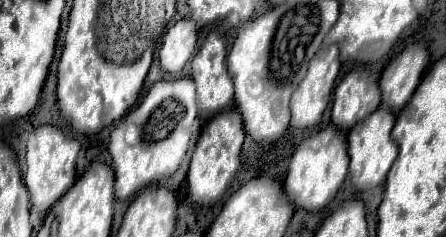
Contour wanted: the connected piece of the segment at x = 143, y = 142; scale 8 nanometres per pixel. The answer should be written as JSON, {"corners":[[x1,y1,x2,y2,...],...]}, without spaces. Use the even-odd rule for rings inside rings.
{"corners":[[190,77,172,79,172,81,156,81,138,109,132,109,110,133,110,157,114,161,116,173,116,199,128,201,142,187,156,183,164,177,170,177,178,165,182,163,192,123,196,121,196,99,194,99,194,81]]}

